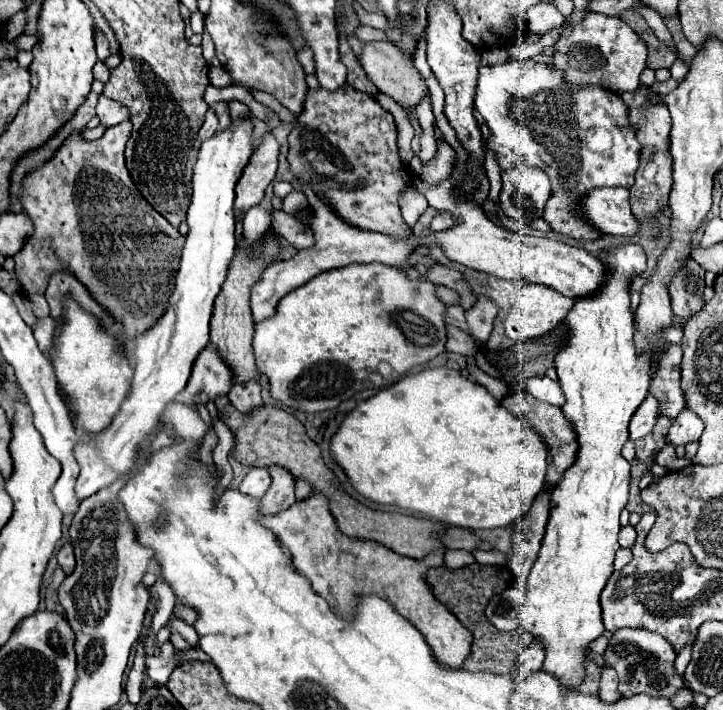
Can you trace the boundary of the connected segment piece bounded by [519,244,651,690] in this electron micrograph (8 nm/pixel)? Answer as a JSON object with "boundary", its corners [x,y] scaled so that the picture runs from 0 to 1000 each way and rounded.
{"boundary":[[[870,344],[870,346],[856,346],[856,349],[848,349],[848,352],[840,352],[837,361],[831,363],[840,377],[842,377],[842,389],[840,389],[840,397],[834,403],[834,408],[820,417],[820,420],[798,420],[795,423],[795,431],[793,437],[784,442],[784,459],[787,459],[787,473],[784,473],[784,485],[779,487],[779,493],[770,499],[768,504],[768,518],[770,518],[770,530],[773,530],[773,541],[776,541],[776,549],[784,561],[784,566],[779,569],[779,580],[781,580],[781,589],[790,592],[795,608],[798,608],[798,620],[801,620],[801,639],[798,639],[798,648],[795,654],[781,665],[779,676],[762,690],[762,721],[759,721],[759,735],[757,735],[757,744],[754,744],[754,755],[748,761],[748,775],[743,780],[743,789],[729,811],[729,839],[726,839],[726,848],[718,859],[718,868],[721,868],[721,885],[726,890],[732,890],[737,899],[748,901],[748,907],[754,910],[754,930],[751,930],[751,946],[768,952],[776,963],[779,972],[795,972],[806,958],[809,958],[809,918],[815,915],[815,907],[820,901],[826,901],[837,885],[834,885],[834,876],[831,876],[831,854],[828,854],[828,839],[842,817],[842,811],[848,808],[848,783],[851,777],[856,775],[856,766],[853,766],[853,752],[856,752],[856,724],[859,718],[864,715],[867,710],[867,699],[870,699],[870,651],[859,642],[859,628],[870,620],[870,592],[876,586],[876,580],[887,572],[887,566],[895,561],[898,555],[898,504],[895,501],[881,501],[878,496],[878,485],[876,485],[876,456],[878,456],[878,445],[876,439],[870,437],[870,411],[867,411],[867,403],[873,397],[876,389],[881,389],[884,383],[892,380],[892,355],[887,346],[881,344]]]}

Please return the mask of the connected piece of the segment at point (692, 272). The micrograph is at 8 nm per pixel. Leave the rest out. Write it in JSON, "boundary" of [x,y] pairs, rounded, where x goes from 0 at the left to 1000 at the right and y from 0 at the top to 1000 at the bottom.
{"boundary":[[[953,366],[950,375],[931,392],[928,400],[928,428],[931,439],[936,445],[936,454],[945,459],[959,442],[972,437],[972,417],[956,417],[959,400],[964,400],[961,389],[967,383],[967,372],[961,366]]]}

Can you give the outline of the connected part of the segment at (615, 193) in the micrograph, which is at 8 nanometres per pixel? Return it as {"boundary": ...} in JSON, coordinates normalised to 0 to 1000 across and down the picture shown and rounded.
{"boundary":[[[823,265],[806,279],[804,293],[806,304],[837,330],[878,332],[884,327],[884,310],[870,293],[867,265]]]}

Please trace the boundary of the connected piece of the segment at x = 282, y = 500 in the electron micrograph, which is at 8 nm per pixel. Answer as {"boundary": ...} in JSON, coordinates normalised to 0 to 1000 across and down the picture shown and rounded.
{"boundary":[[[372,659],[375,685],[358,704],[358,721],[367,727],[386,724],[408,710],[408,676],[394,665],[394,659]]]}

